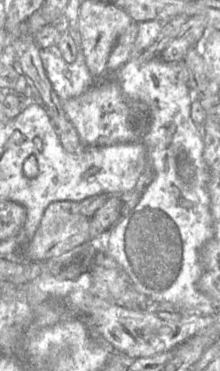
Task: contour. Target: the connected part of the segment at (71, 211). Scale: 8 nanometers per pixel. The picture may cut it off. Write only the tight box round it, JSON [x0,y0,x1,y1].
[19,201,91,262]

